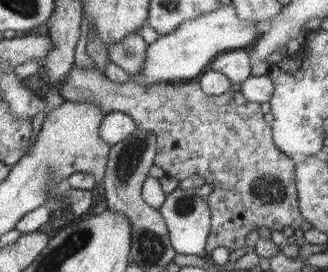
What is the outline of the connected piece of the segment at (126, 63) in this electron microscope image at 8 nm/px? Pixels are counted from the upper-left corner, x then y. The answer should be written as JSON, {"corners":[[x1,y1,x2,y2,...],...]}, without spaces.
{"corners":[[138,32,128,33,123,41,109,47,108,60,119,65,129,77,135,77,145,66,147,47,147,43]]}

